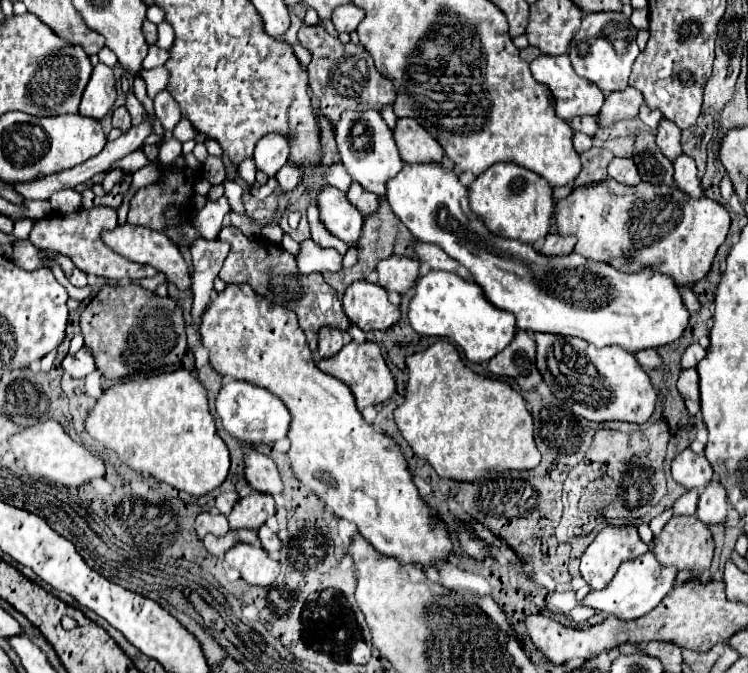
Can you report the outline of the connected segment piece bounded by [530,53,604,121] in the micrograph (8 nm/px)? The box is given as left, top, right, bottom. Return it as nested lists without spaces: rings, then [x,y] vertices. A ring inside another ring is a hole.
[[[566,53],[564,55],[538,55],[538,57],[534,57],[530,61],[530,71],[538,83],[544,83],[550,87],[554,101],[556,101],[556,113],[564,121],[570,121],[572,117],[578,117],[578,115],[596,115],[604,105],[602,91],[594,83],[590,83],[584,77],[578,77],[574,73],[574,69],[570,65],[570,57]]]

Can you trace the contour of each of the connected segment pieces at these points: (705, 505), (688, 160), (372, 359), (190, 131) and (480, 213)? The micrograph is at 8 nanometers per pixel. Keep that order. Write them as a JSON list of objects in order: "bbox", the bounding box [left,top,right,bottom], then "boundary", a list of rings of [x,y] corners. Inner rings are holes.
[{"bbox":[696,481,728,527],"boundary":[[[718,481],[710,483],[704,489],[704,493],[700,493],[696,517],[706,527],[712,527],[712,525],[718,525],[718,523],[726,521],[726,511],[728,511],[728,503],[726,503],[726,491],[724,491],[724,487]]]},{"bbox":[674,155,700,197],"boundary":[[[680,155],[674,159],[674,181],[680,191],[688,197],[700,197],[700,181],[696,177],[696,163],[690,155]]]},{"bbox":[318,341,396,411],"boundary":[[[352,341],[338,355],[318,361],[318,367],[320,367],[320,371],[340,379],[342,383],[346,383],[350,387],[352,395],[356,397],[356,405],[360,411],[368,405],[384,403],[396,391],[396,379],[394,379],[392,371],[388,369],[388,365],[382,357],[382,351],[376,343],[354,343]]]},{"bbox":[172,119,196,143],"boundary":[[[184,119],[176,125],[176,129],[174,129],[172,133],[174,133],[174,137],[176,137],[178,141],[182,141],[182,143],[184,143],[184,141],[188,141],[188,139],[194,139],[194,137],[196,137],[194,127],[192,127],[190,123],[186,123]]]},{"bbox":[468,163,554,243],"boundary":[[[496,163],[482,175],[474,179],[474,183],[468,187],[468,199],[472,213],[488,227],[490,233],[506,239],[516,239],[522,243],[534,243],[540,237],[544,237],[550,231],[550,217],[554,211],[554,199],[552,189],[546,185],[546,179],[536,175],[534,171],[528,171],[516,163]]]}]

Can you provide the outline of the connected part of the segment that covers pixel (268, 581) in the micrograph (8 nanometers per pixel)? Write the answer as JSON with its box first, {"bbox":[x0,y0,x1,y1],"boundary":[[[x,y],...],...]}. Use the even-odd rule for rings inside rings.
{"bbox":[224,545,280,587],"boundary":[[[234,545],[234,549],[226,553],[224,561],[230,567],[238,569],[248,585],[256,587],[270,587],[280,573],[280,565],[270,559],[260,545]]]}

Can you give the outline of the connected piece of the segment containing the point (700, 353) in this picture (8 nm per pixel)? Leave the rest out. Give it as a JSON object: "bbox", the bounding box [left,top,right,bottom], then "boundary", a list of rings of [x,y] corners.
{"bbox":[682,343,704,369],"boundary":[[[692,343],[688,349],[686,349],[686,353],[682,355],[682,367],[684,369],[690,369],[690,367],[696,367],[702,359],[704,359],[704,349],[698,345],[698,343]]]}

